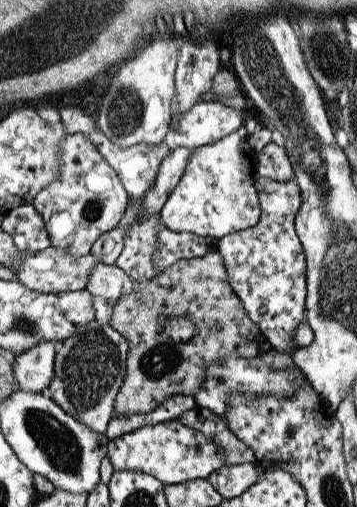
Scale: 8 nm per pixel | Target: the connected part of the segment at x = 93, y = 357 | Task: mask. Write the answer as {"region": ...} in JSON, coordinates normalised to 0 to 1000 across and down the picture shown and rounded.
{"region":[[[263,629],[230,641],[202,665],[162,677],[151,748],[140,751],[129,775],[207,826],[241,834],[275,854],[297,854],[319,819],[325,779],[347,759],[359,692],[359,669],[303,637],[275,637]]]}

